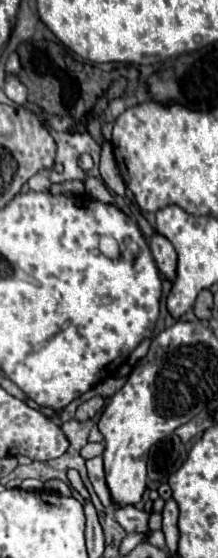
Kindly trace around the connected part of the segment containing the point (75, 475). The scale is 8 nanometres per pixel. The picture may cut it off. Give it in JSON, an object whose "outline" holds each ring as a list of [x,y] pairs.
{"outline":[[[70,469],[67,472],[67,477],[69,479],[70,485],[76,491],[78,491],[83,498],[85,498],[85,499],[90,498],[90,495],[89,495],[87,489],[85,488],[78,471],[76,471],[75,469]]]}

